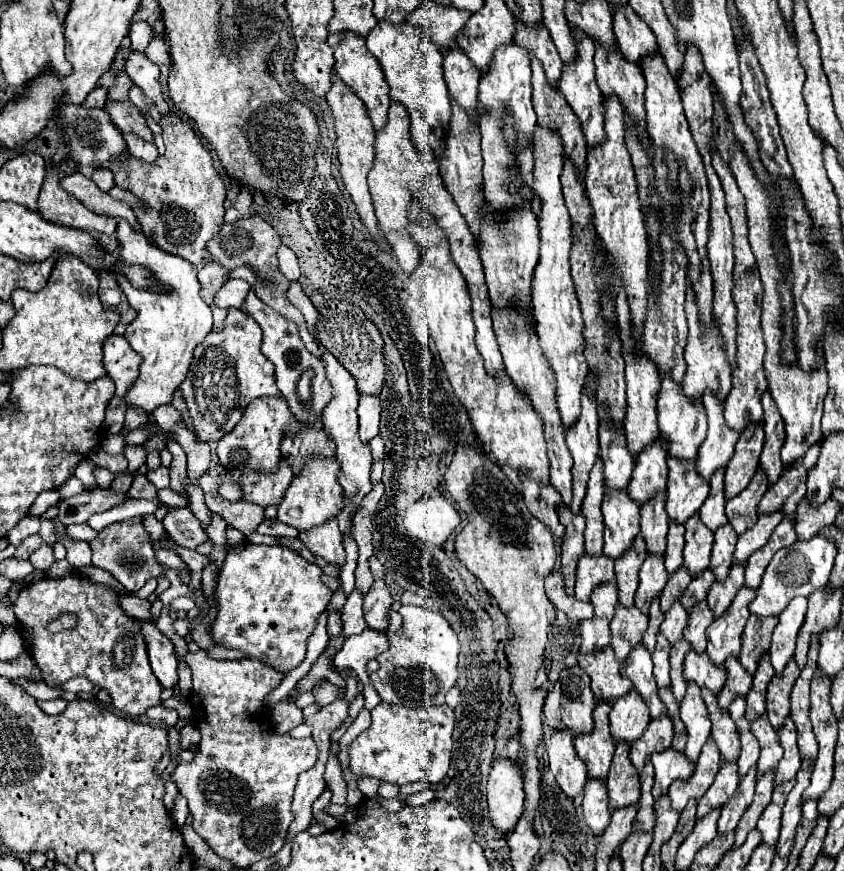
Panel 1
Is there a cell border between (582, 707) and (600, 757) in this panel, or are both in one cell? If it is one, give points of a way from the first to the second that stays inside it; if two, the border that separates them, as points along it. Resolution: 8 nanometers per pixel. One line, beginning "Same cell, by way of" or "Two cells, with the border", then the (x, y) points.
Two cells, with the border (574, 735), (580, 736), (592, 732), (594, 726), (593, 712), (596, 708), (596, 703)

